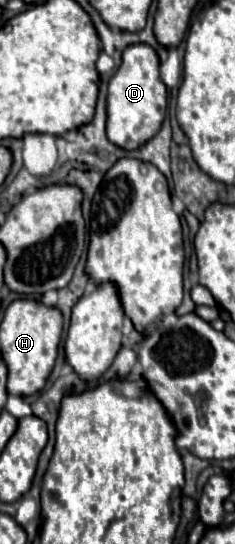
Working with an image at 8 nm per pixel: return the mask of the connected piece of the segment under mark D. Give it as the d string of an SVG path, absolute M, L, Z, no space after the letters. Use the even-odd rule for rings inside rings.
M146 43L128 45L122 53L122 65L108 85L108 121L106 133L114 145L122 149L136 149L154 137L166 115L166 85L160 77L160 57L156 49Z

